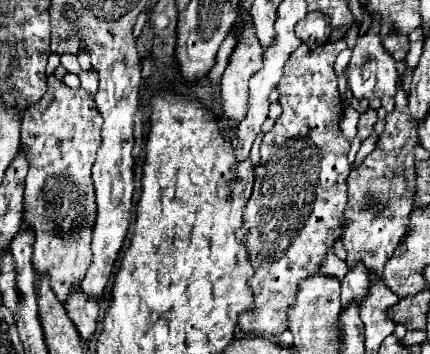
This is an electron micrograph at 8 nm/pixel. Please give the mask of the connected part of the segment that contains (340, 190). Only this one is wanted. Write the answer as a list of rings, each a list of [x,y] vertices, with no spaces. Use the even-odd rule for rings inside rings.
[[[328,41],[315,49],[301,43],[285,65],[285,73],[277,85],[279,103],[283,107],[281,117],[273,129],[265,133],[261,143],[261,161],[255,167],[255,183],[251,199],[245,207],[243,227],[247,227],[247,251],[255,275],[249,279],[249,287],[255,297],[255,307],[247,311],[245,323],[239,323],[243,331],[255,331],[263,335],[279,335],[287,329],[287,311],[295,301],[297,283],[303,277],[315,273],[325,259],[333,241],[343,233],[339,217],[347,203],[347,161],[349,141],[345,139],[339,123],[343,115],[341,95],[337,87],[337,73],[333,69],[335,57],[347,47],[345,41]]]

